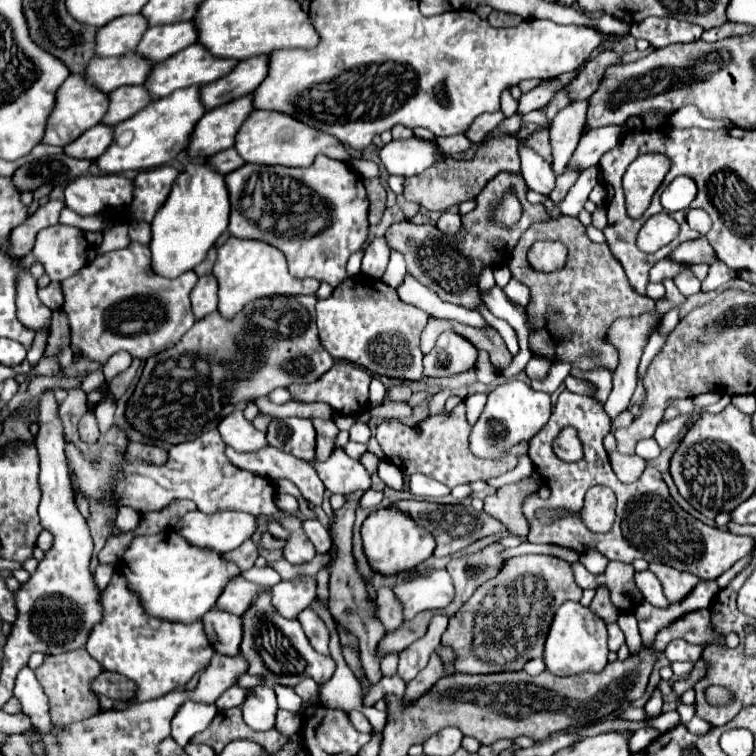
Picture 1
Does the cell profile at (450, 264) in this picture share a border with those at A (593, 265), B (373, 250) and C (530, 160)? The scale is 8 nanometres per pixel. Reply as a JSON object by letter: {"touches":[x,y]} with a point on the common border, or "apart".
{"A":{"touches":[529,226]},"B":{"touches":[387,242]},"C":{"touches":[524,180]}}

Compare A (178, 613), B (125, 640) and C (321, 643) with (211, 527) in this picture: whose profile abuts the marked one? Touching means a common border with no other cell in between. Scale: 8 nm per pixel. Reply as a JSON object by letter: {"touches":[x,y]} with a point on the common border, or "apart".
{"A":{"touches":[194,545]},"B":"apart","C":"apart"}

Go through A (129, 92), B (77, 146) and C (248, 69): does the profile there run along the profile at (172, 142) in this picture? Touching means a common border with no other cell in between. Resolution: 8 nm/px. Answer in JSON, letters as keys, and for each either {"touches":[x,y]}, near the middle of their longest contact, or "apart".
{"A":{"touches":[133,114]},"B":{"touches":[106,147]},"C":{"touches":[200,99]}}

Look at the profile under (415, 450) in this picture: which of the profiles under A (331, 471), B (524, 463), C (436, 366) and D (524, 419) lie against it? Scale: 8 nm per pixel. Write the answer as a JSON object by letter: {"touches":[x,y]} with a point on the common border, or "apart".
{"A":"apart","B":{"touches":[507,471]},"C":"apart","D":{"touches":[486,456]}}

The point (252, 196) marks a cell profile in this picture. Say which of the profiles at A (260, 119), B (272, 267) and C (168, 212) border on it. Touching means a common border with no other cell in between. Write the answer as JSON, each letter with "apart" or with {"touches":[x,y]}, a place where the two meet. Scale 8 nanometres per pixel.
{"A":{"touches":[297,166]},"B":{"touches":[281,253]},"C":{"touches":[228,200]}}

